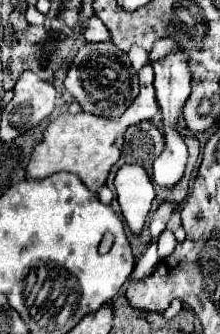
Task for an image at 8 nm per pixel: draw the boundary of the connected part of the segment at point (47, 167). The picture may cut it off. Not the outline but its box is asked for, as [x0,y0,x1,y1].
[27,64,161,192]

